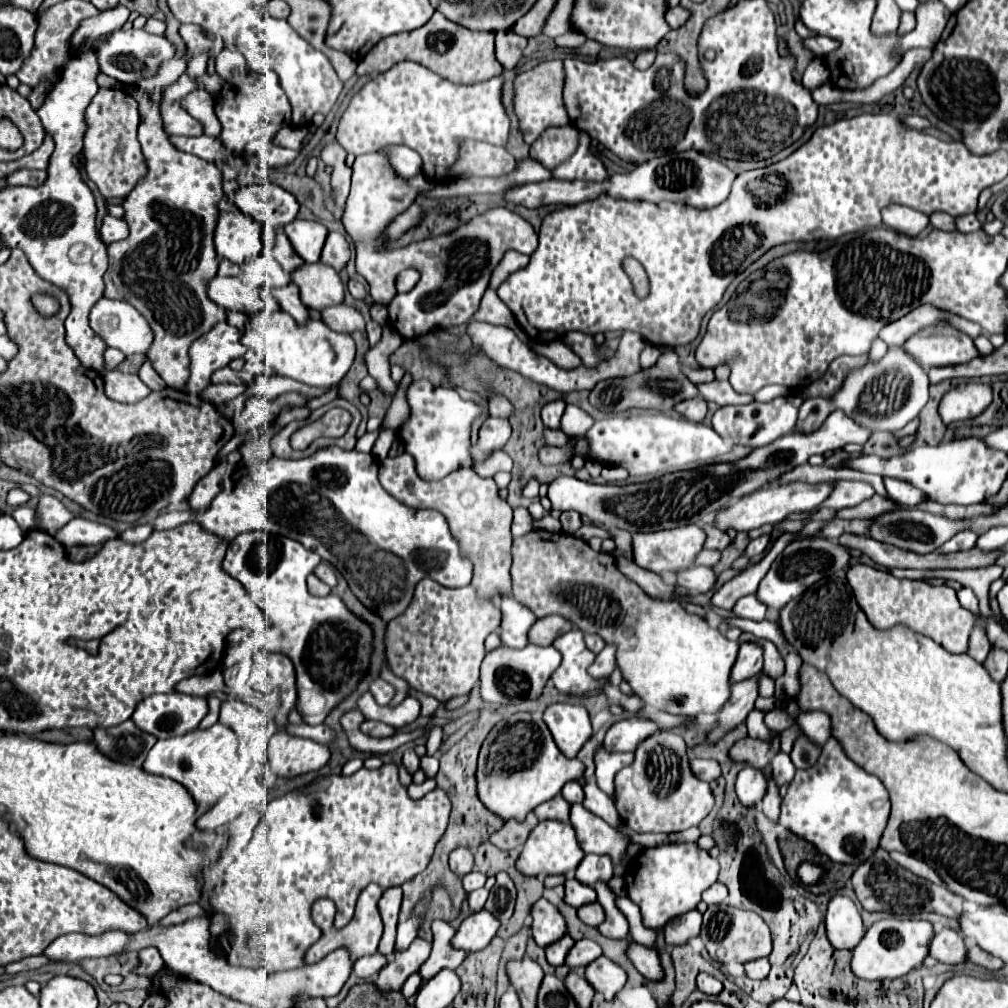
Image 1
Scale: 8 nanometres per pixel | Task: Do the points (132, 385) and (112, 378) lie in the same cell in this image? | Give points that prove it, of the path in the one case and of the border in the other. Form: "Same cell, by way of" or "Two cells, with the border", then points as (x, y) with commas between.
Same cell, by way of (122, 386)

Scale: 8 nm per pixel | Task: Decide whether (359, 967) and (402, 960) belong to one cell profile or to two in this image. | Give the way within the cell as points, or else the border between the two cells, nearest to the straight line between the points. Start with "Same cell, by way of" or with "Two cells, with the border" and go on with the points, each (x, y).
Two cells, with the border (372, 981), (379, 974), (379, 971), (381, 971), (381, 969), (385, 967), (389, 959)

